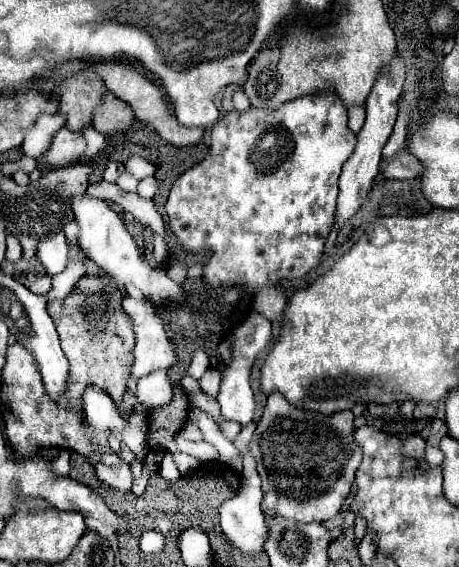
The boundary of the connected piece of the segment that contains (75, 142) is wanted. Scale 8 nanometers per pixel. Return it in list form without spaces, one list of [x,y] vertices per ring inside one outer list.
[[[62,127],[60,131],[54,133],[52,143],[42,157],[50,167],[66,167],[80,161],[84,151],[86,151],[86,139],[80,133],[72,133],[70,129]]]

